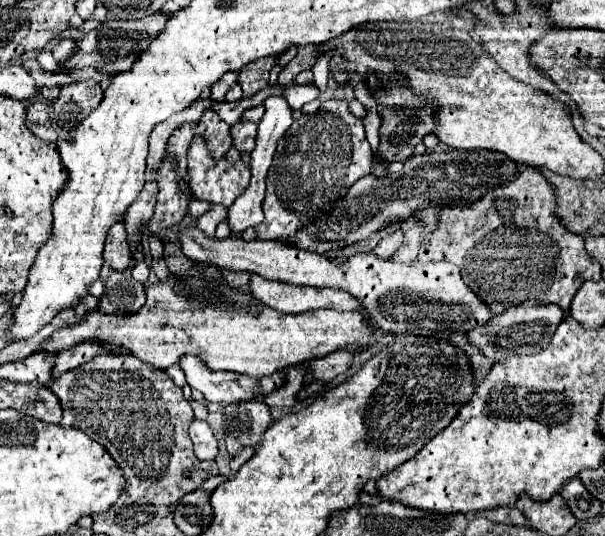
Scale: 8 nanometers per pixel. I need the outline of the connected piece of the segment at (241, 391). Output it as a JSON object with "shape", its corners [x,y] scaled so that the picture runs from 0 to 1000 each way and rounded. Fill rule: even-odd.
{"shape":[[[304,662],[304,666],[298,666],[294,681],[298,681],[298,688],[304,692],[307,715],[311,715],[317,726],[331,729],[344,748],[350,748],[350,752],[367,752],[367,756],[377,756],[377,752],[387,752],[387,748],[407,748],[407,744],[417,744],[417,741],[426,737],[426,733],[443,737],[446,729],[460,726],[460,722],[473,711],[473,696],[469,696],[469,692],[453,696],[453,700],[443,700],[443,703],[410,703],[410,700],[397,700],[397,696],[350,692],[350,688],[344,688],[344,681],[337,681],[337,674],[331,674],[331,666],[324,666],[324,662]]]}

